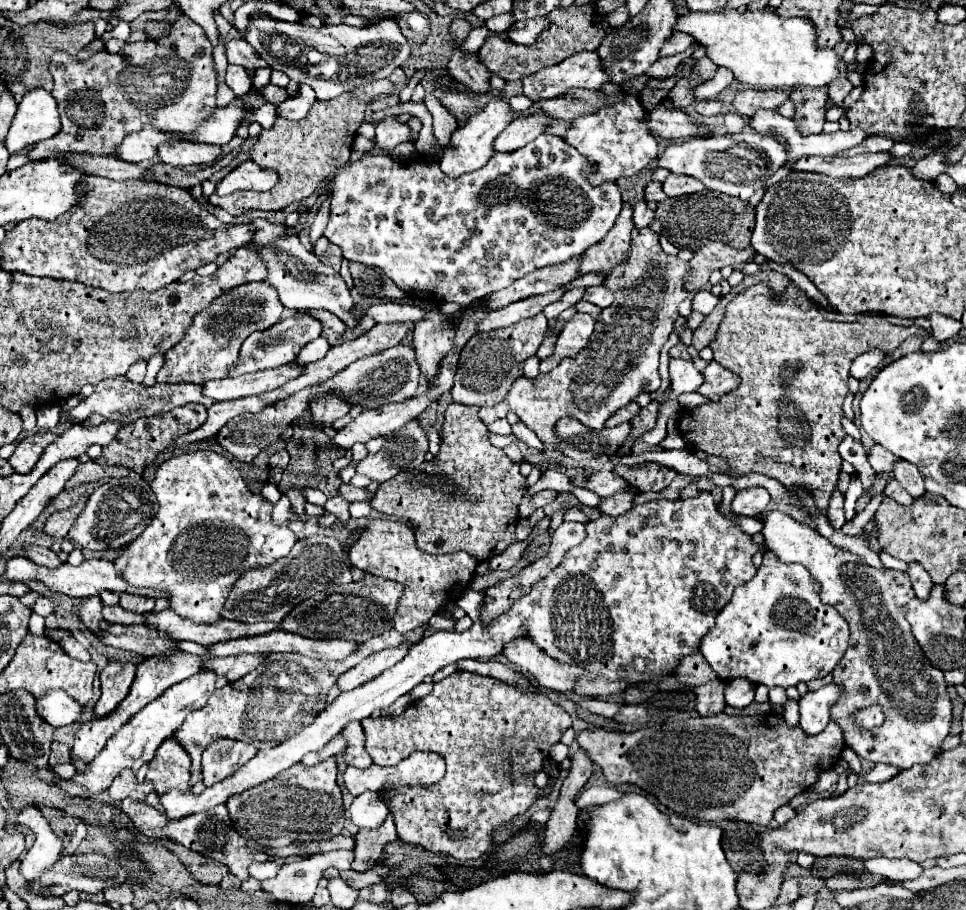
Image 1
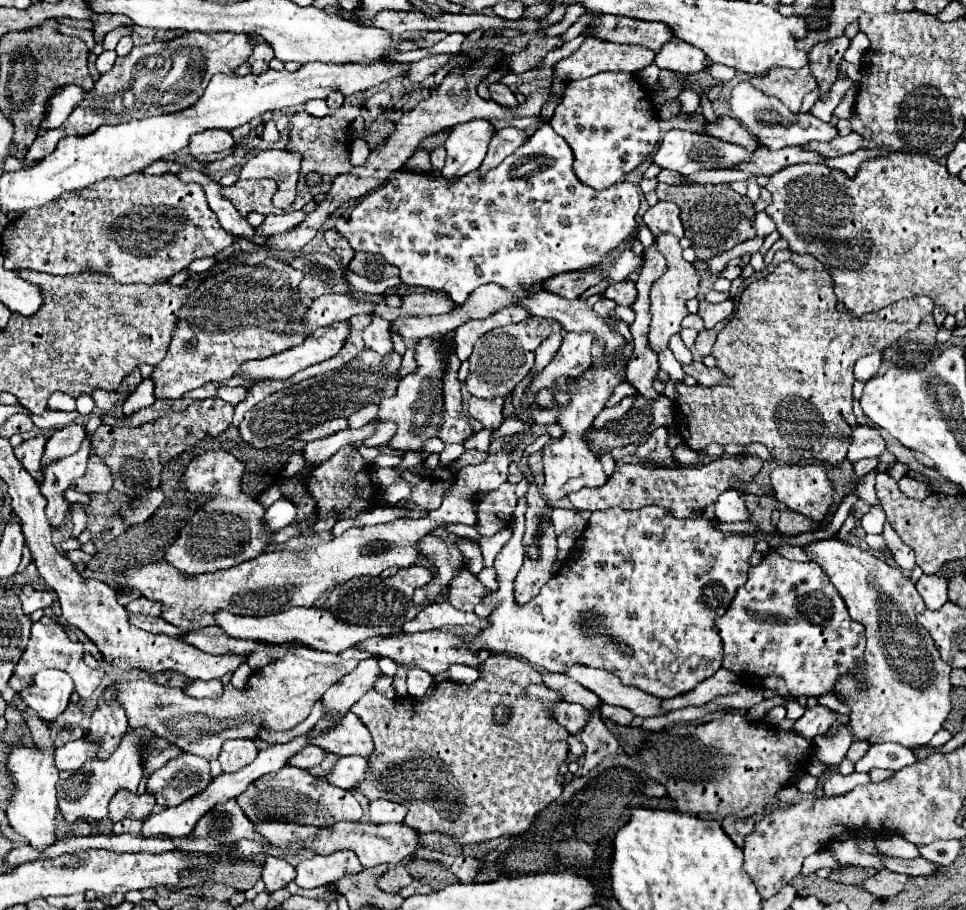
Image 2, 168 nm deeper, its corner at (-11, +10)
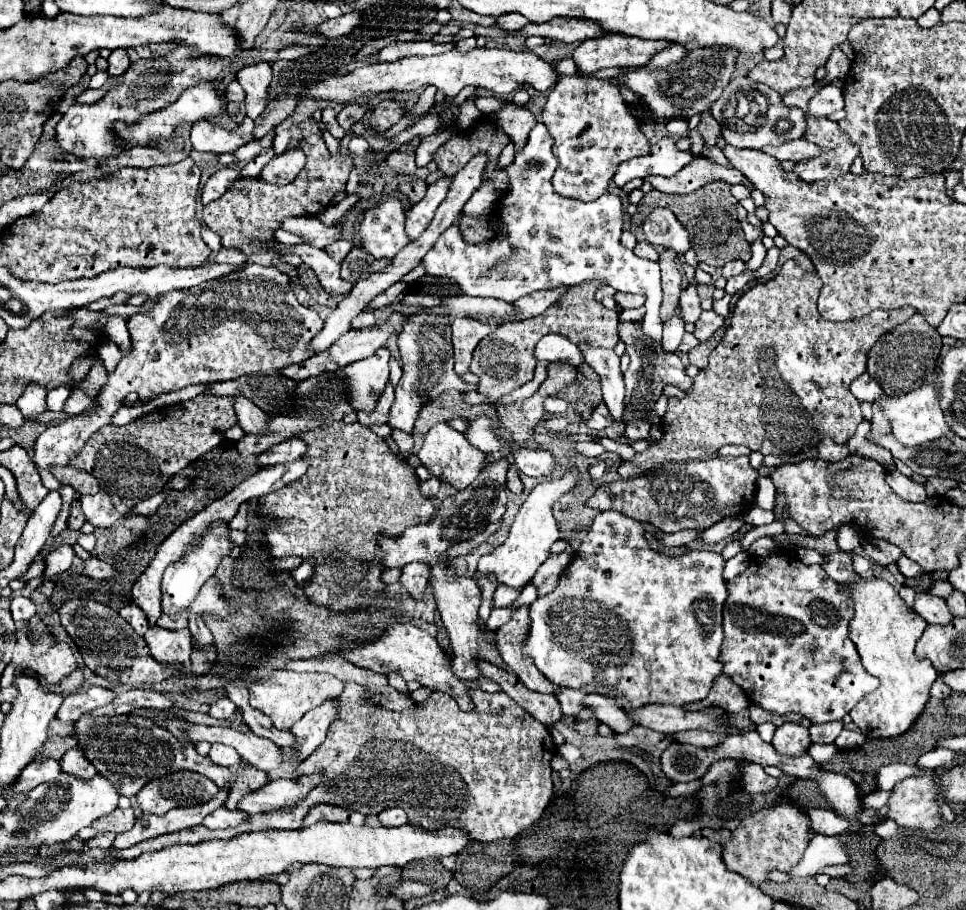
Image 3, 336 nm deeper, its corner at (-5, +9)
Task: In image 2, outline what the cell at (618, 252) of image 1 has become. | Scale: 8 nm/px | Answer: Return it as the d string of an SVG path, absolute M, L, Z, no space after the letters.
M559 274L543 282L543 290L573 300L579 298L591 286L597 286L599 282L601 278L595 278L595 274Z

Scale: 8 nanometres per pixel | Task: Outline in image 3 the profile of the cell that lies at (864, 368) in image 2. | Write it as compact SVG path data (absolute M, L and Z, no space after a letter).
M867 371L851 383L849 391L851 391L859 401L869 401L869 403L875 401L875 399L883 393L883 389L879 387L879 383L877 383Z

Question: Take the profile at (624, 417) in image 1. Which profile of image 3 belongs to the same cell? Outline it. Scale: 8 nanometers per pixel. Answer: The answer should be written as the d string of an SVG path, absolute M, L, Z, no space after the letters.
M599 403L599 405L595 407L595 411L591 413L591 417L589 417L585 423L587 423L587 427L589 427L591 431L603 431L605 427L613 425L613 417L609 417L605 403Z

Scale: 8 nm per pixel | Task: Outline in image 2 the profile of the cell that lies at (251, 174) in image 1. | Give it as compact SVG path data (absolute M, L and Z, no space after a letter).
M263 150L263 152L259 152L257 156L253 156L253 158L249 158L245 162L245 166L239 172L239 178L257 178L257 180L269 178L269 180L275 180L281 188L285 186L285 190L279 190L279 208L285 210L295 200L295 184L297 184L297 176L299 176L299 170L301 170L301 160L303 158L297 152L289 152L289 150Z

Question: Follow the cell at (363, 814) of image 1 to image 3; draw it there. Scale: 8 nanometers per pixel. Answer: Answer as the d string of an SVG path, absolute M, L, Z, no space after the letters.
M393 807L393 809L385 809L379 815L379 823L385 827L399 827L403 823L407 823L407 815L401 807Z

